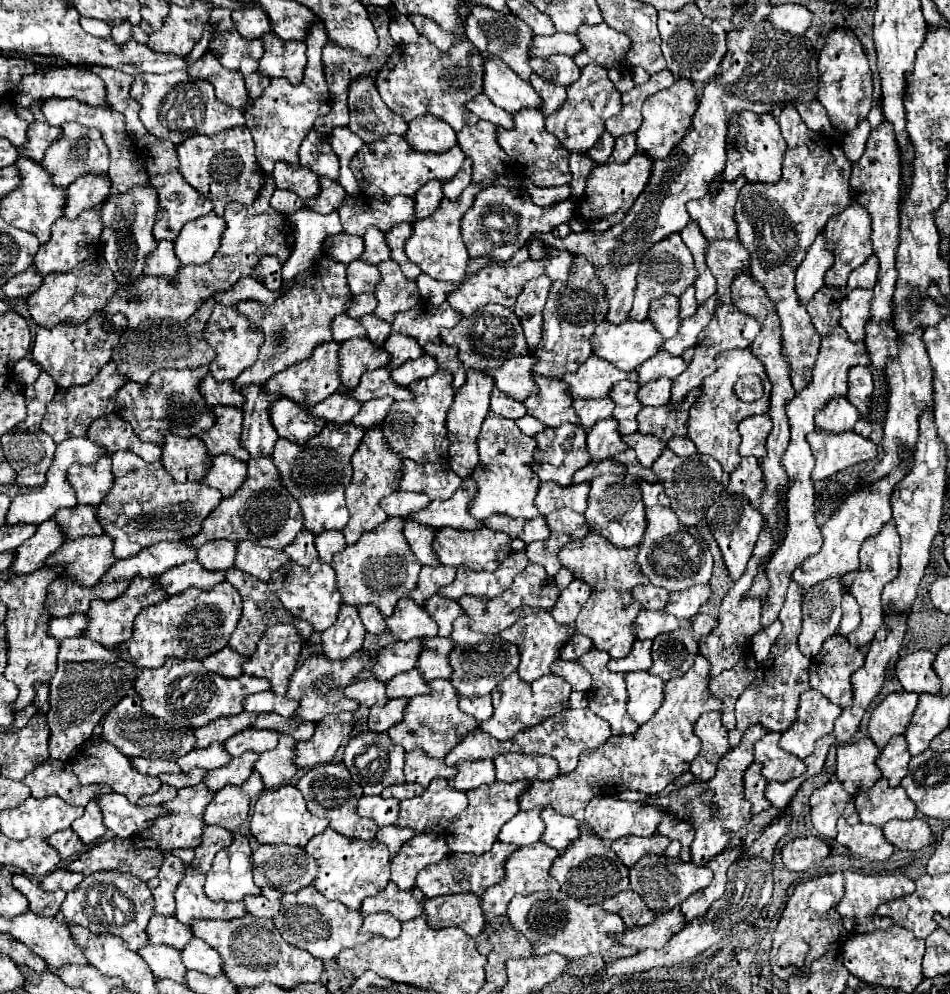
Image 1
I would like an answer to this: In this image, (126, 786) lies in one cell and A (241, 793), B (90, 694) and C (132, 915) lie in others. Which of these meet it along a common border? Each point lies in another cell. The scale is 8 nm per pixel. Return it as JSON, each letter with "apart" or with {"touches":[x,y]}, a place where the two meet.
{"A":"apart","B":{"touches":[80,746]},"C":"apart"}

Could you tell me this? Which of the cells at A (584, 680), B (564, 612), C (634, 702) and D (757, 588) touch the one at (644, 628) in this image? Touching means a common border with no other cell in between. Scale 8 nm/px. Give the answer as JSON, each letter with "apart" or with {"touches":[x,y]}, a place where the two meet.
{"A":"apart","B":"apart","C":"apart","D":"apart"}

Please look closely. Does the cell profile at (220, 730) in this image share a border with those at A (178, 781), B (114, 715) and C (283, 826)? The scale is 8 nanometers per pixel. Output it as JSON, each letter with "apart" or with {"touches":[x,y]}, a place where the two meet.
{"A":"apart","B":{"touches":[195,738]},"C":"apart"}

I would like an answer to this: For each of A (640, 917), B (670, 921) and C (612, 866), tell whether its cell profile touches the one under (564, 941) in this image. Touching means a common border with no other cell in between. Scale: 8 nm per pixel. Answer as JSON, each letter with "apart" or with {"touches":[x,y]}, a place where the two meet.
{"A":{"touches":[614,913]},"B":{"touches":[619,935]},"C":{"touches":[578,899]}}

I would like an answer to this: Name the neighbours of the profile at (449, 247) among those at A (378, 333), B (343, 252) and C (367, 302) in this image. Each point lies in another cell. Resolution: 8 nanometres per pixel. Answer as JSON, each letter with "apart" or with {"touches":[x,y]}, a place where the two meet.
{"A":"apart","B":"apart","C":"apart"}

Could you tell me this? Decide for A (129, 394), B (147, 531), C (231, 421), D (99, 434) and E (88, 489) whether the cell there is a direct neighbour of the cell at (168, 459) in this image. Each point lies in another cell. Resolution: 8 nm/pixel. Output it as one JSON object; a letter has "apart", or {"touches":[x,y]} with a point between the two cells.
{"A":{"touches":[177,435]},"B":{"touches":[175,478]},"C":{"touches":[205,445]},"D":{"touches":[161,452]},"E":"apart"}

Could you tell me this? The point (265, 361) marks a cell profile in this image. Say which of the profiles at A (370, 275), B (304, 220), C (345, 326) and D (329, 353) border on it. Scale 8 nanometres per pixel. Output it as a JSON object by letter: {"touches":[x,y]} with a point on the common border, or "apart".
{"A":{"touches":[347,281]},"B":{"touches":[303,272]},"C":{"touches":[332,321]},"D":{"touches":[298,361]}}

